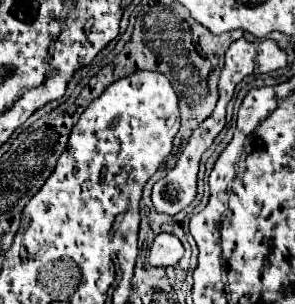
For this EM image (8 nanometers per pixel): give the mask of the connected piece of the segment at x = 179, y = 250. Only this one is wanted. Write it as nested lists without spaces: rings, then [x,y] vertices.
[[[161,232],[151,244],[151,266],[175,266],[183,256],[183,244],[175,234]]]

